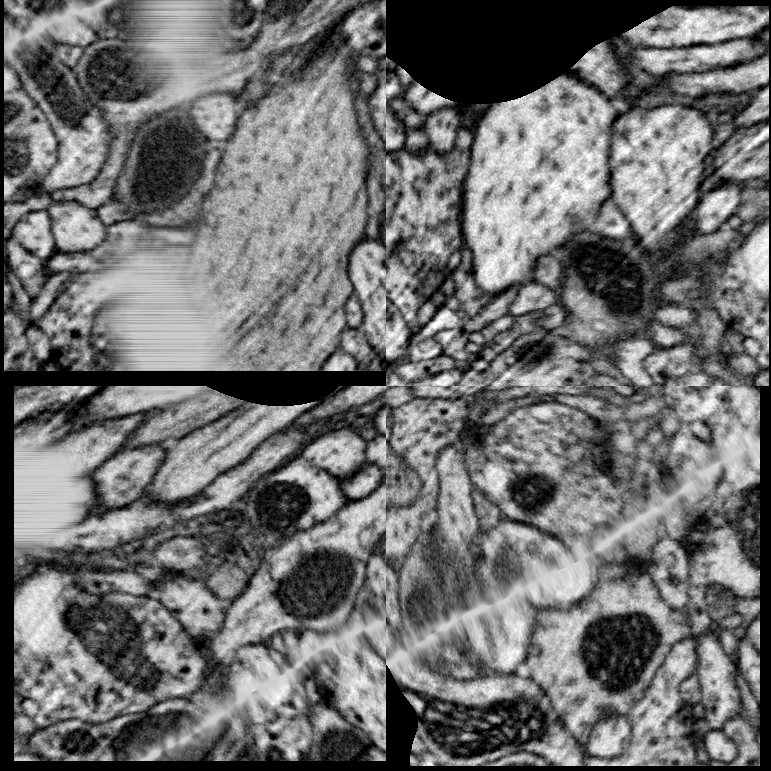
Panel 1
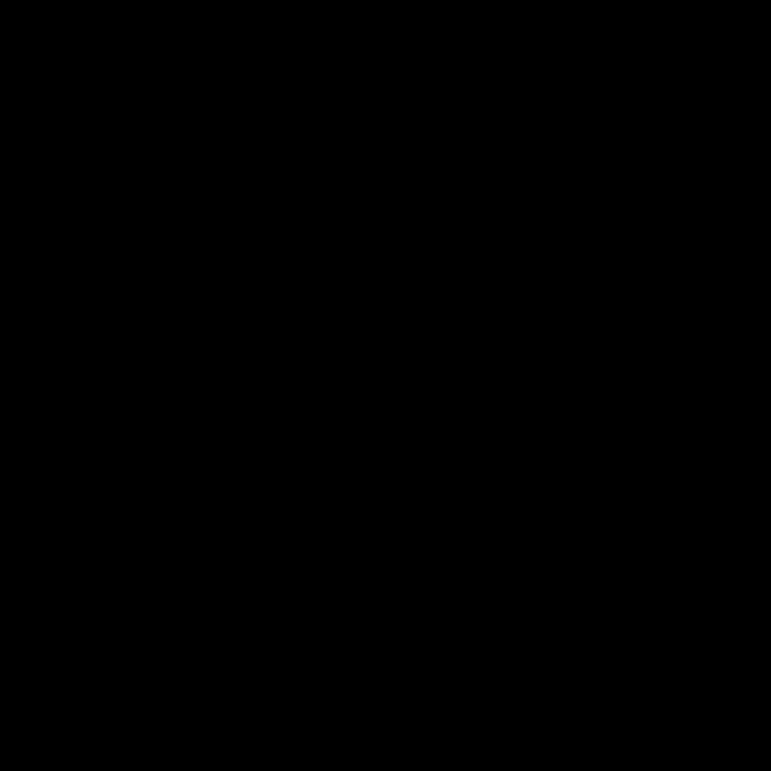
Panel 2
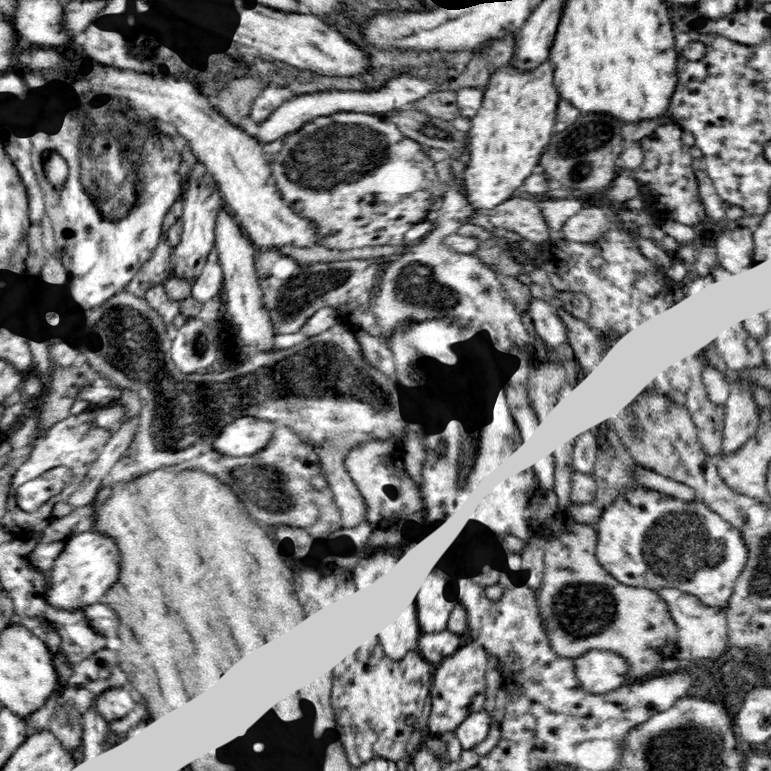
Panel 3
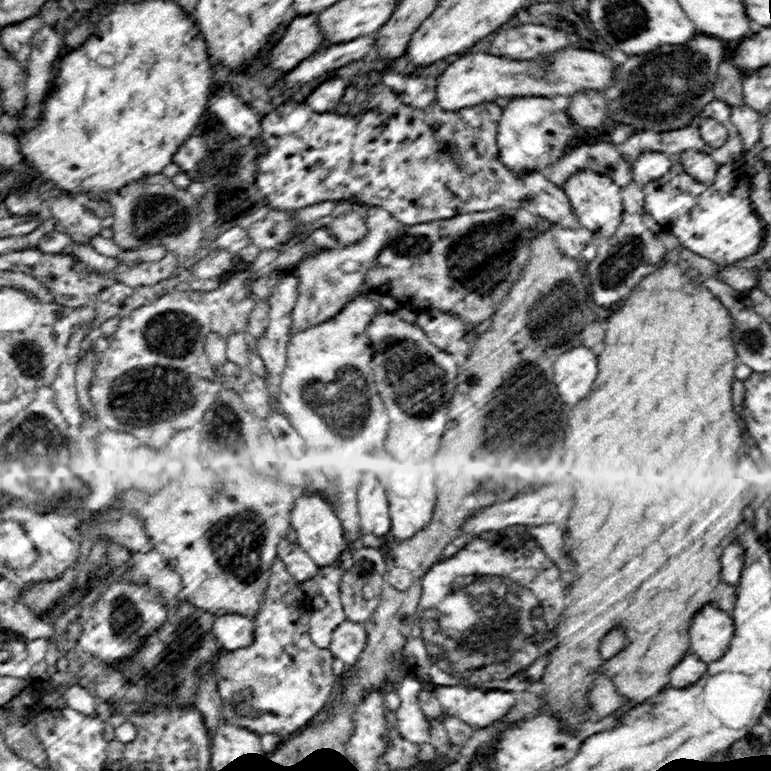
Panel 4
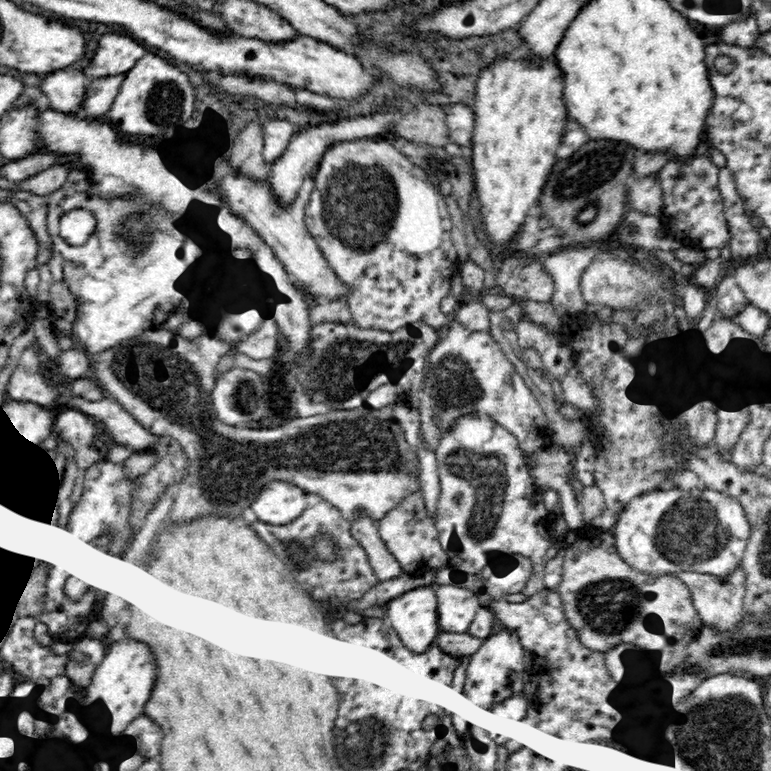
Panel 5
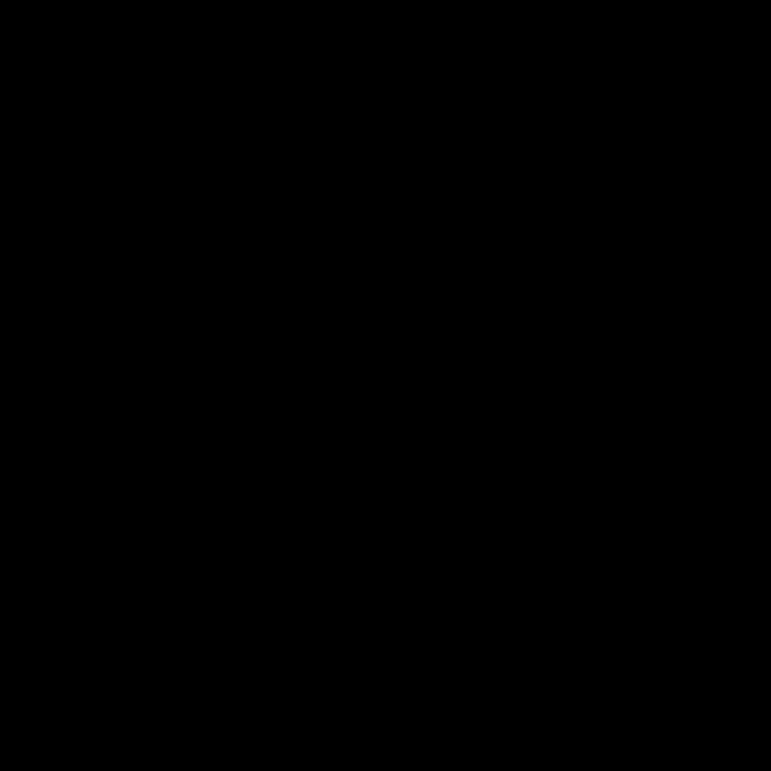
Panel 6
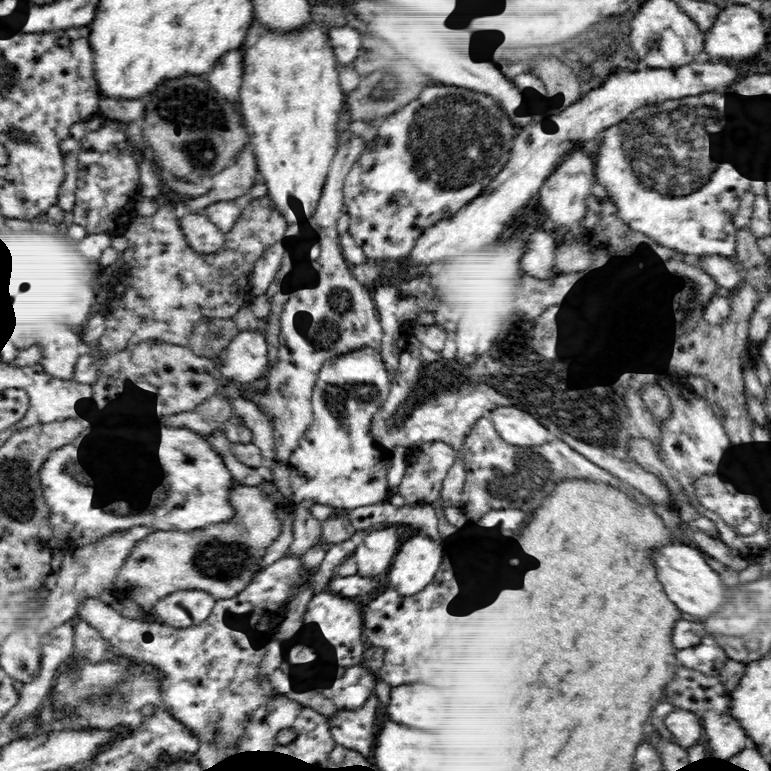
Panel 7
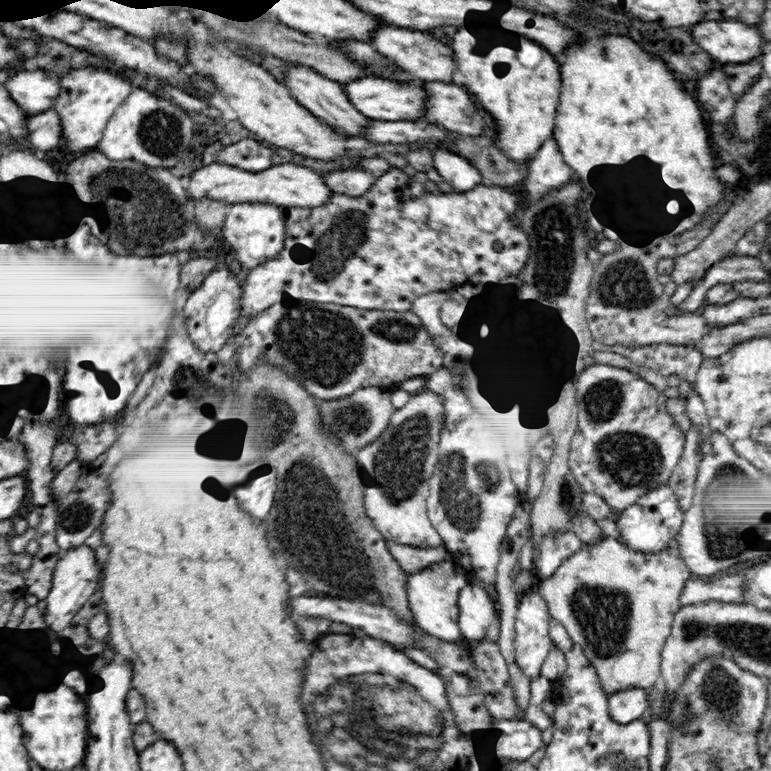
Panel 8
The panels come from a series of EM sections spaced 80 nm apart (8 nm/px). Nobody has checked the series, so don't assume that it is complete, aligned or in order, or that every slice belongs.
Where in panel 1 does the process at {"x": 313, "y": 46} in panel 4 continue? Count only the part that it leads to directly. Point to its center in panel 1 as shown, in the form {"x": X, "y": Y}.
{"x": 750, "y": 154}

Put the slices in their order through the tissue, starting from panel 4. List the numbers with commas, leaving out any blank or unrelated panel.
4, 8, 1, 5, 3, 7

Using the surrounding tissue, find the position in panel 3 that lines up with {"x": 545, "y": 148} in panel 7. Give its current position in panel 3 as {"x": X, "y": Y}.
{"x": 241, "y": 157}

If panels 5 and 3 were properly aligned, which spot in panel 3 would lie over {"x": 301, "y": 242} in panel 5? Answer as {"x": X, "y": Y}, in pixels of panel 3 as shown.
{"x": 255, "y": 188}

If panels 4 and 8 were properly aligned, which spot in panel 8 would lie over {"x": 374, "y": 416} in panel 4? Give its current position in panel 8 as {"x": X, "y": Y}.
{"x": 439, "y": 503}

